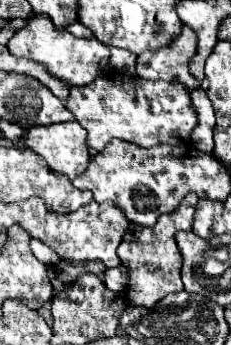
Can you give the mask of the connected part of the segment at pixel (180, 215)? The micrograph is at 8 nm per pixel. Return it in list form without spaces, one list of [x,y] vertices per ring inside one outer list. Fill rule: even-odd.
[[[186,195],[182,205],[168,215],[158,217],[156,225],[144,227],[132,223],[130,229],[124,235],[124,241],[118,247],[118,257],[122,259],[122,265],[128,269],[128,287],[126,287],[126,299],[130,305],[142,305],[142,307],[154,307],[158,299],[162,299],[166,293],[178,293],[184,289],[182,279],[180,279],[180,267],[182,267],[182,257],[176,247],[174,235],[180,229],[192,229],[192,219],[194,219],[194,209],[196,209],[198,197],[196,195]]]

